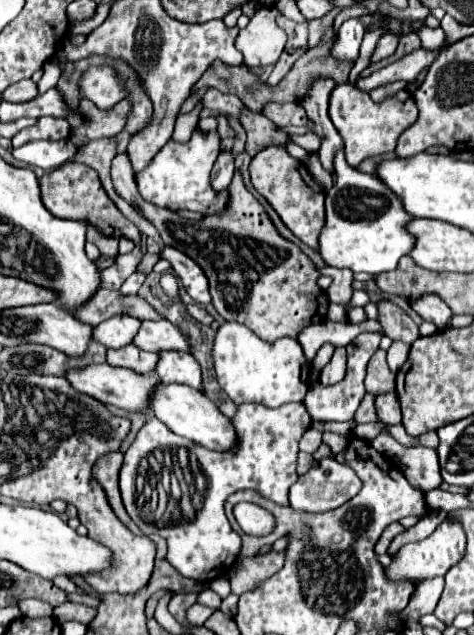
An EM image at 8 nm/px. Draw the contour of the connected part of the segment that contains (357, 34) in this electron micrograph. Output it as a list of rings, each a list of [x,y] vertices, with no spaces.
[[[356,18],[344,22],[342,28],[340,28],[340,34],[336,38],[336,42],[332,44],[334,58],[356,62],[358,54],[360,54],[362,38],[364,38],[364,26]]]

